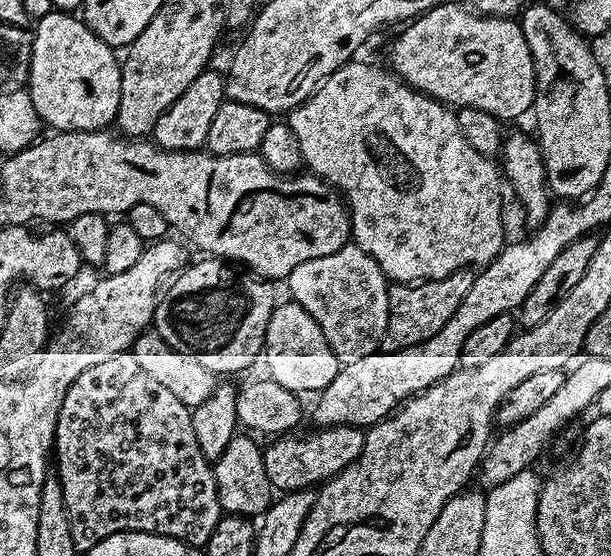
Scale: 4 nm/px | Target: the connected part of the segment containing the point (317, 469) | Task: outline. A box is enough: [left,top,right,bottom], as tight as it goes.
[264,425,365,494]

